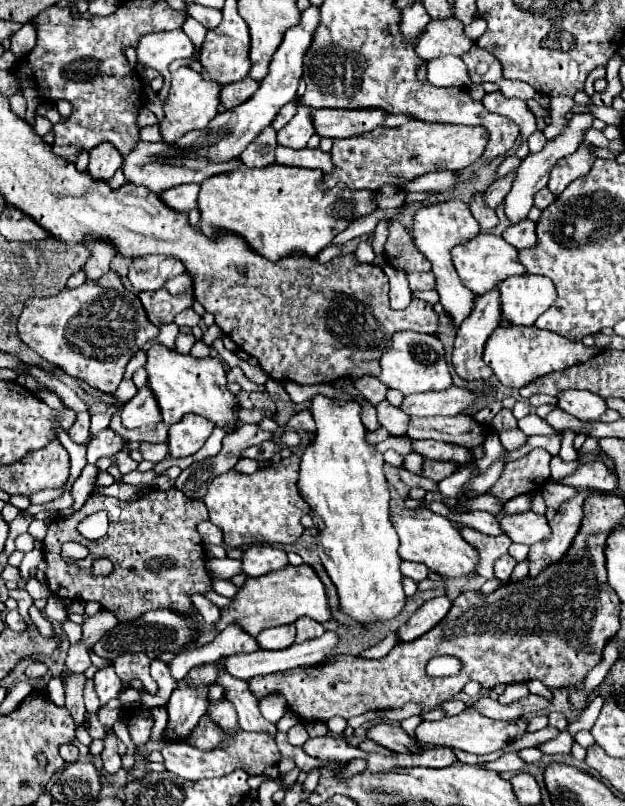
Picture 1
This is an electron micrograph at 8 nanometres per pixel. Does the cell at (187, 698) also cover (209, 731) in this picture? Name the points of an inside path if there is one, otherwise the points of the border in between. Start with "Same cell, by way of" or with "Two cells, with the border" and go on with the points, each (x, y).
Two cells, with the border (176, 741), (176, 739), (186, 739), (186, 737), (189, 737), (191, 732), (197, 727), (199, 720), (206, 713)

